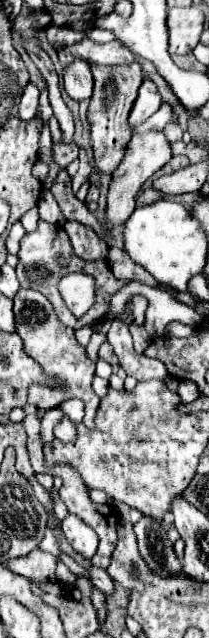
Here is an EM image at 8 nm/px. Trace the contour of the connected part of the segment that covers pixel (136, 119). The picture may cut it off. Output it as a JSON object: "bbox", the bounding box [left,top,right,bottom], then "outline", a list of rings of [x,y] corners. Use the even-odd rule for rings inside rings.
{"bbox":[128,78,160,126],"outline":[[[146,78],[140,86],[140,92],[138,92],[138,98],[130,110],[130,116],[128,116],[128,122],[130,126],[138,126],[142,122],[146,122],[158,108],[160,108],[160,94],[156,90],[156,84]]]}

